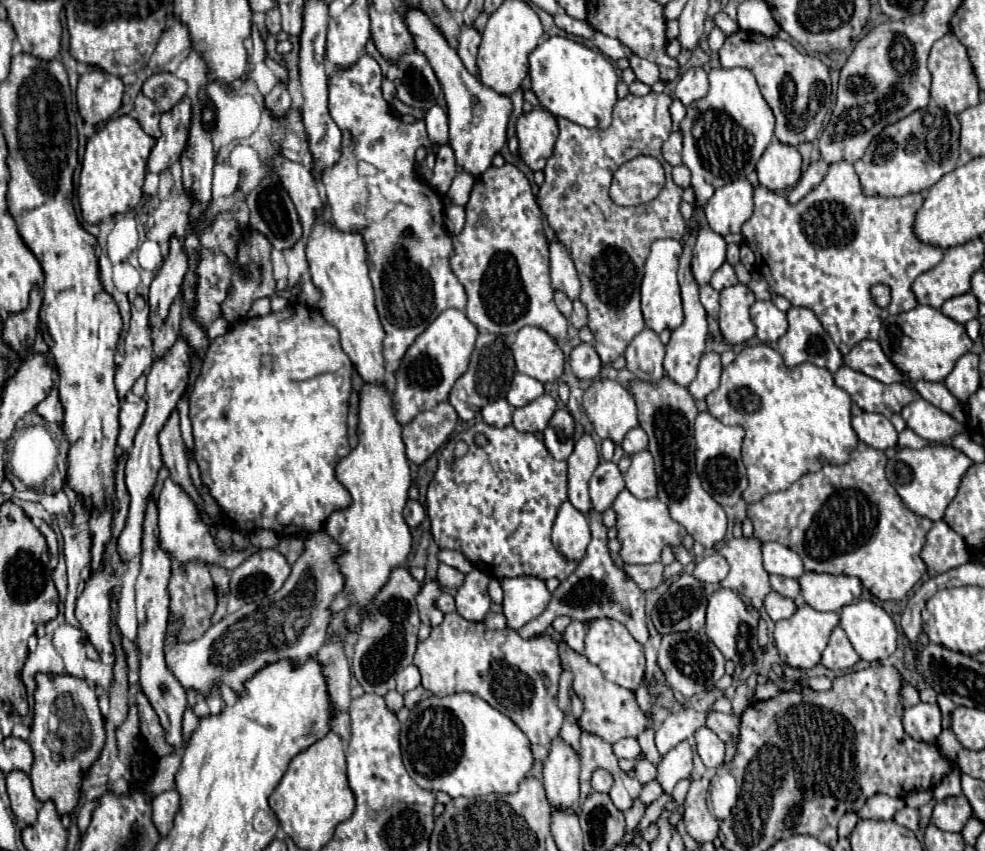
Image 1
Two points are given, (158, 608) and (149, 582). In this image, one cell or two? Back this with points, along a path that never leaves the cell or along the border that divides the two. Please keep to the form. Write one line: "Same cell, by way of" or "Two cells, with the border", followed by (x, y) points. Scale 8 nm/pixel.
Same cell, by way of (155, 595)

